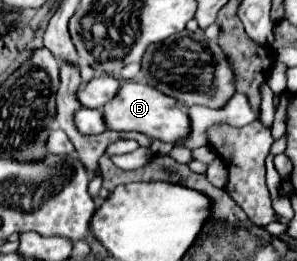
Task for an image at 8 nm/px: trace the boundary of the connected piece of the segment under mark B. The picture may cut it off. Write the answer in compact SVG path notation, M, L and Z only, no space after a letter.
M123 82L121 92L117 94L117 100L111 104L105 104L105 122L109 130L137 130L149 138L157 138L167 144L181 144L189 138L191 132L191 120L189 114L179 102L157 88L149 84L139 84L139 82Z

